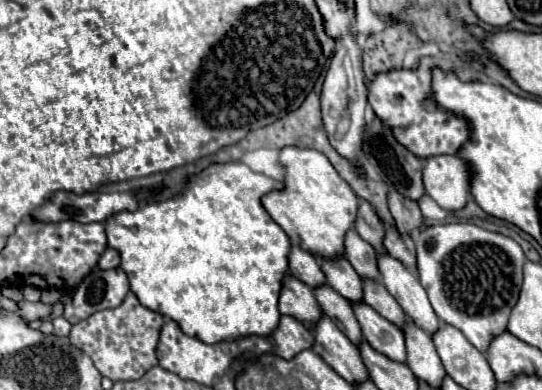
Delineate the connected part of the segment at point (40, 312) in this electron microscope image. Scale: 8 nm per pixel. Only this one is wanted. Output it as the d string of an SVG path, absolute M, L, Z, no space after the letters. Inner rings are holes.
M21 300L17 304L19 304L19 316L25 322L31 322L37 318L47 318L51 314L51 306L47 306L47 304L31 304L27 300Z

